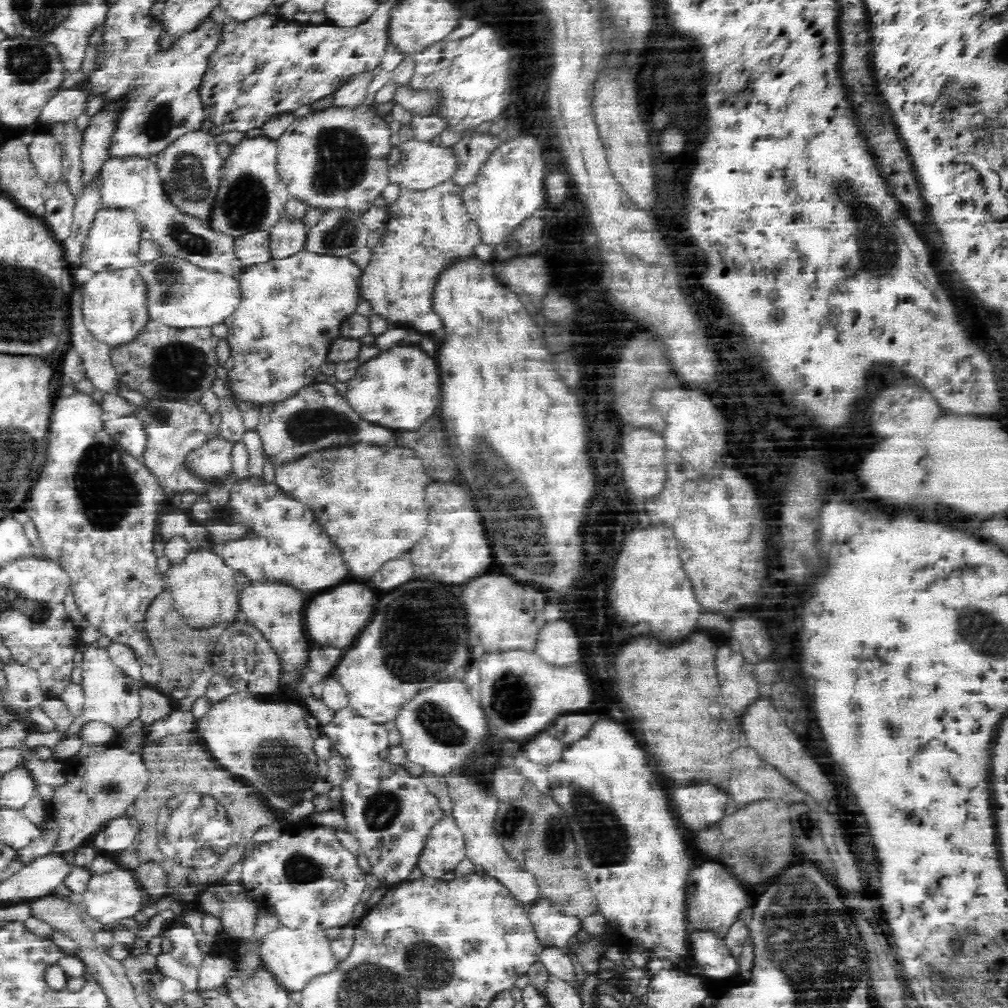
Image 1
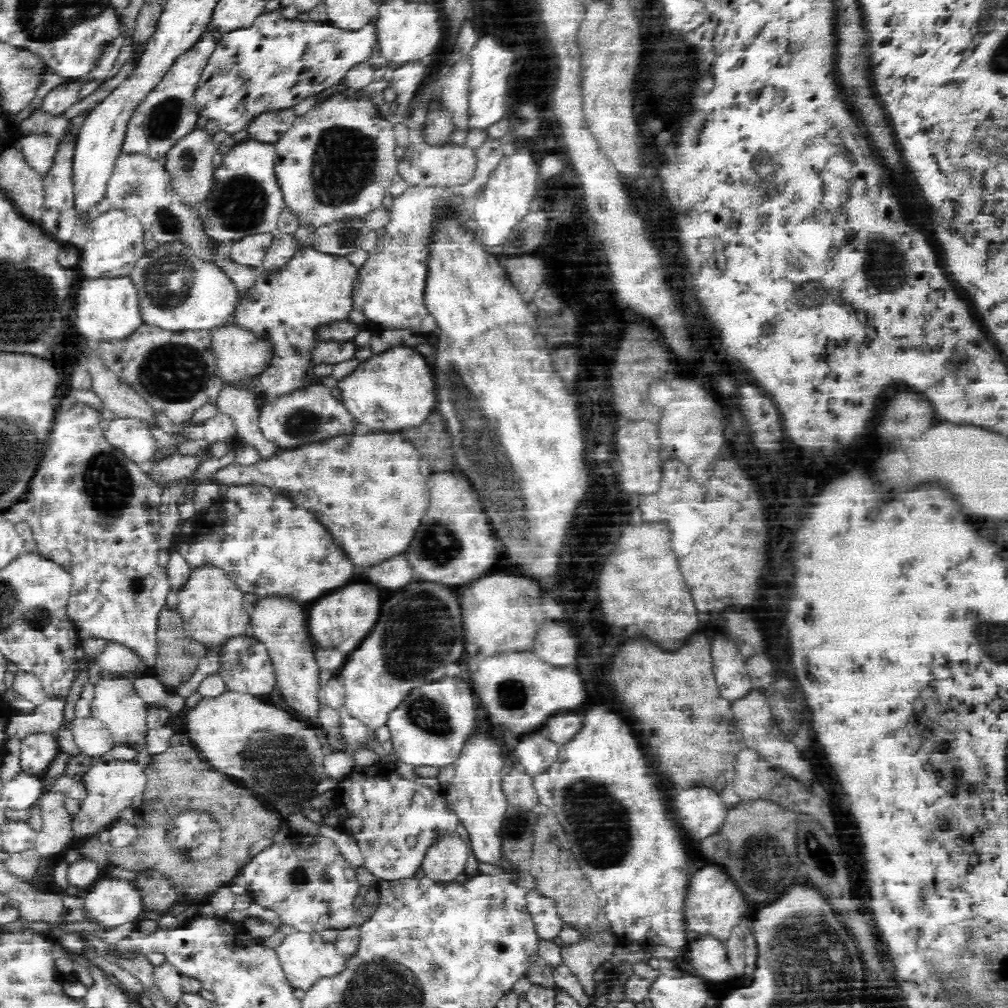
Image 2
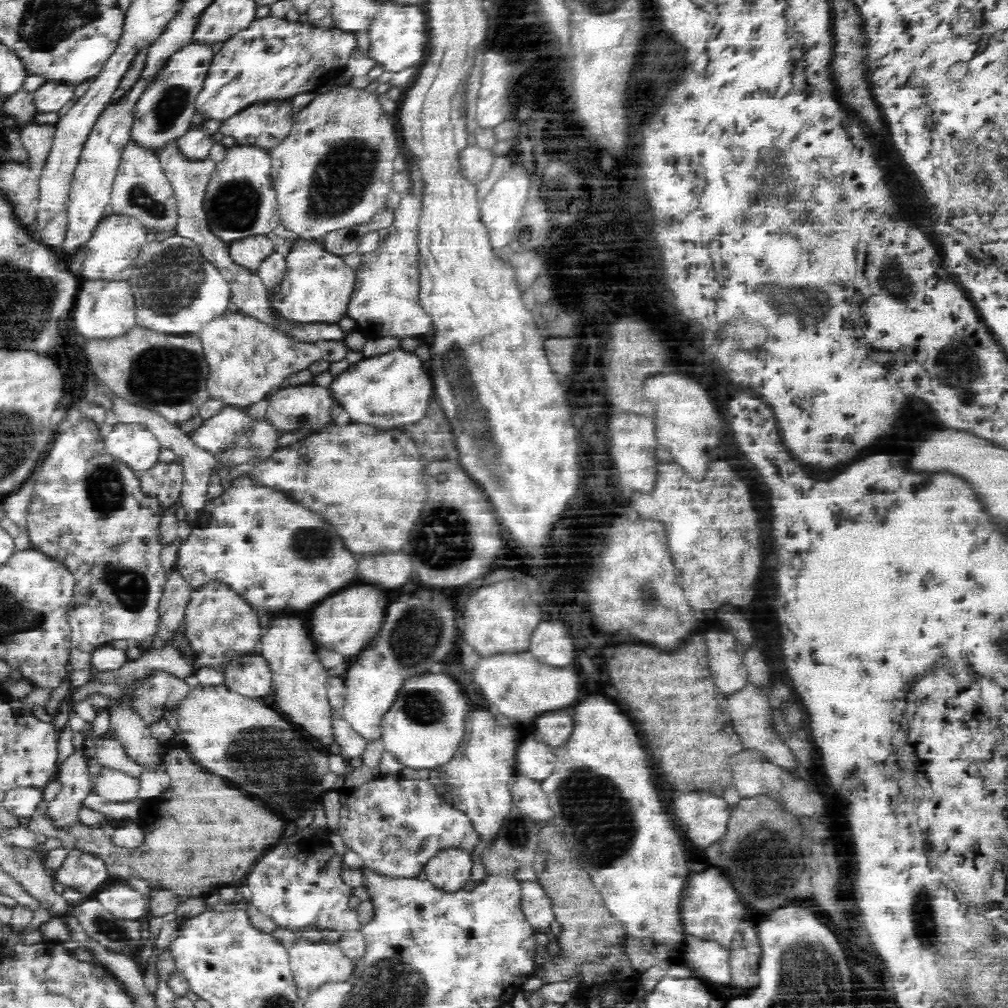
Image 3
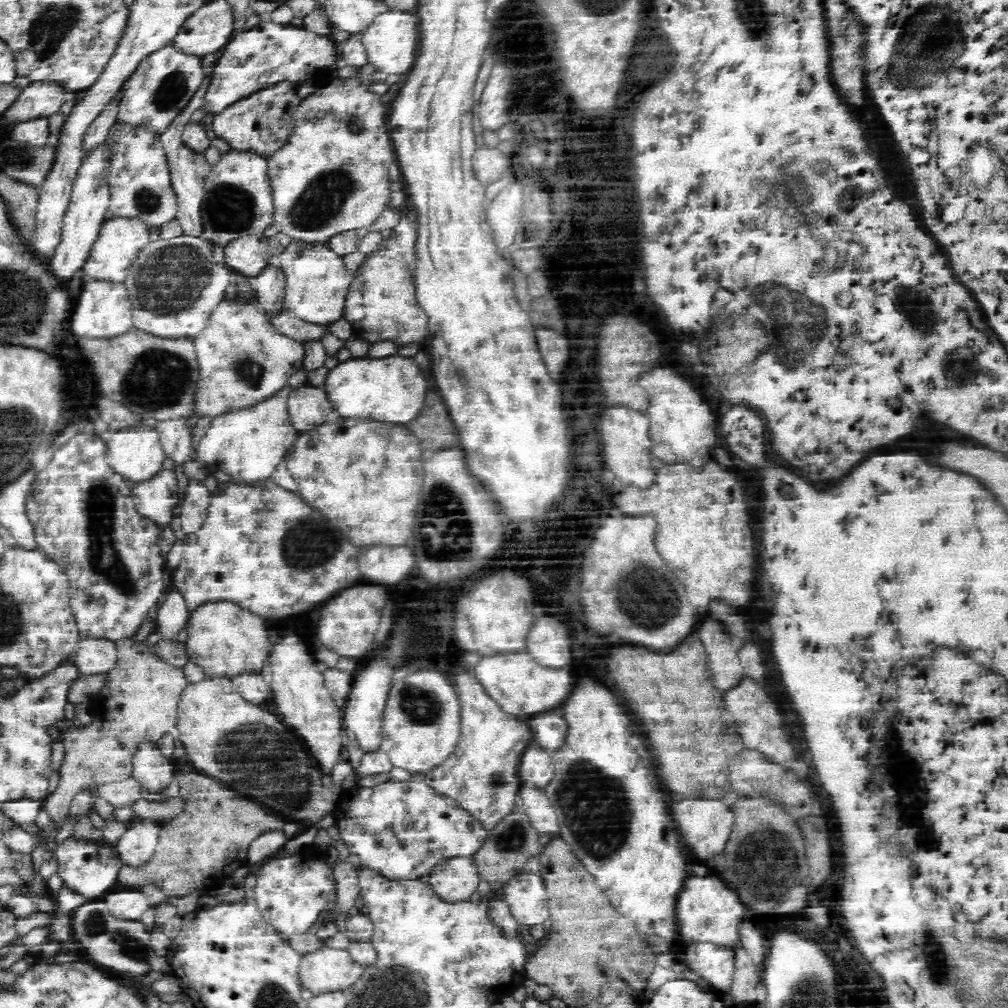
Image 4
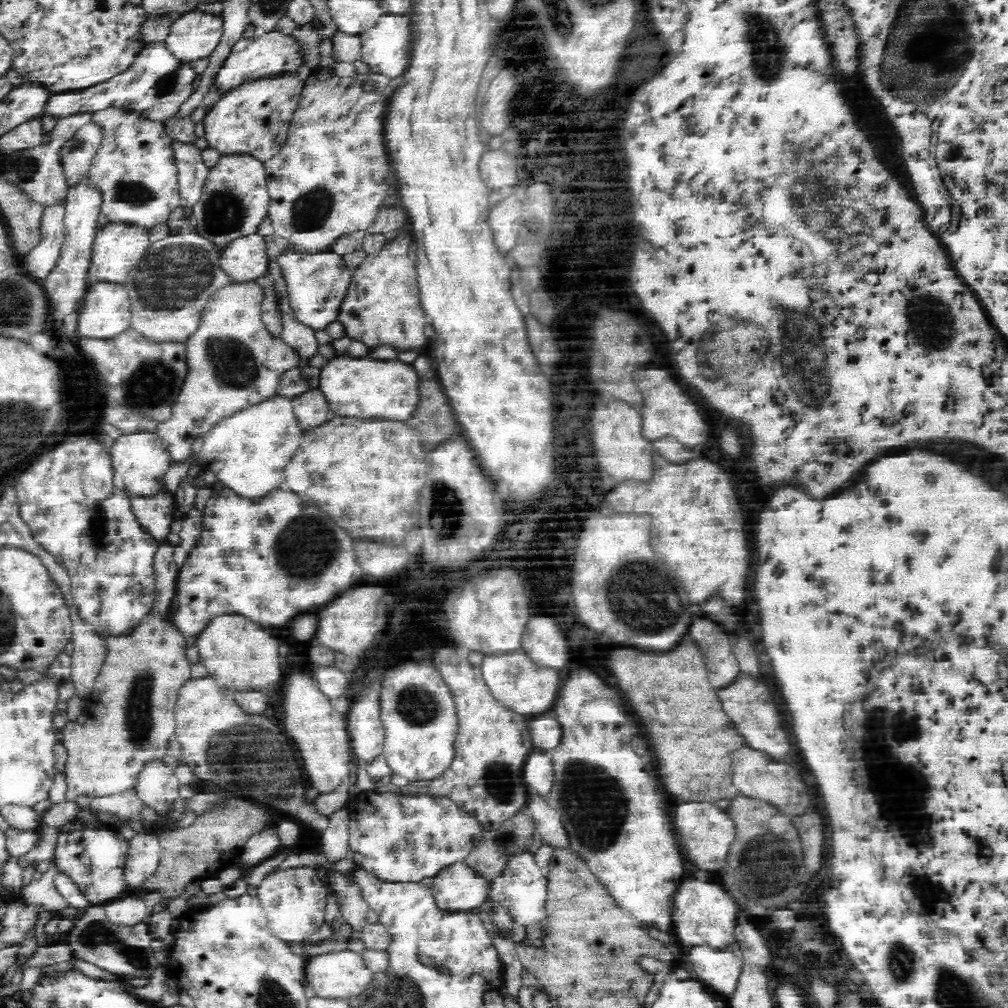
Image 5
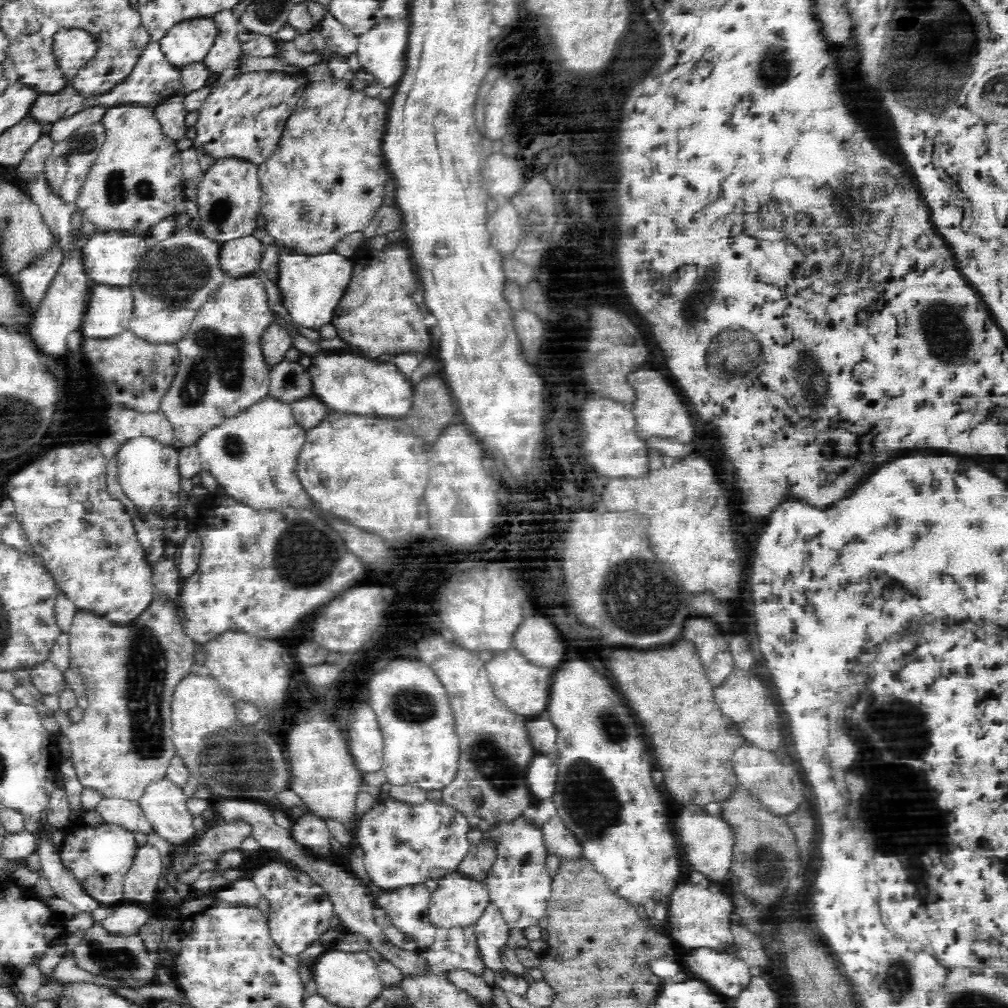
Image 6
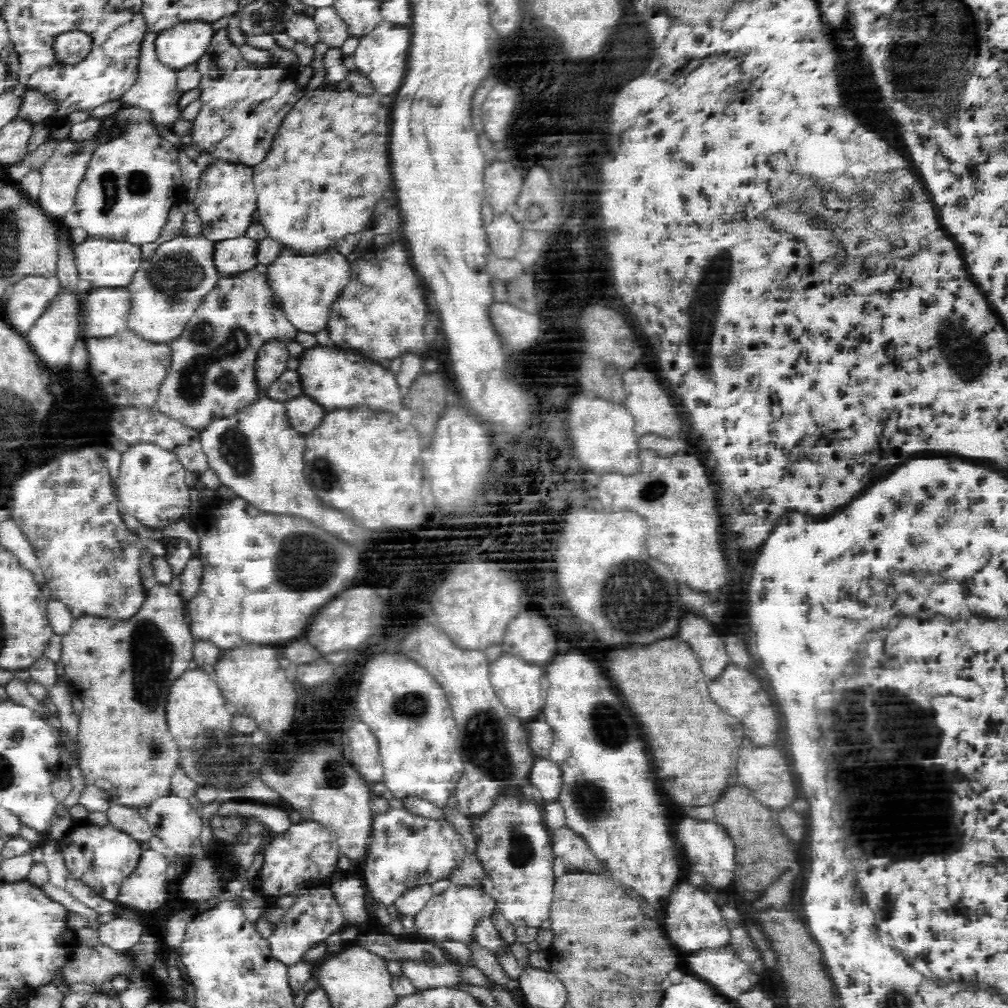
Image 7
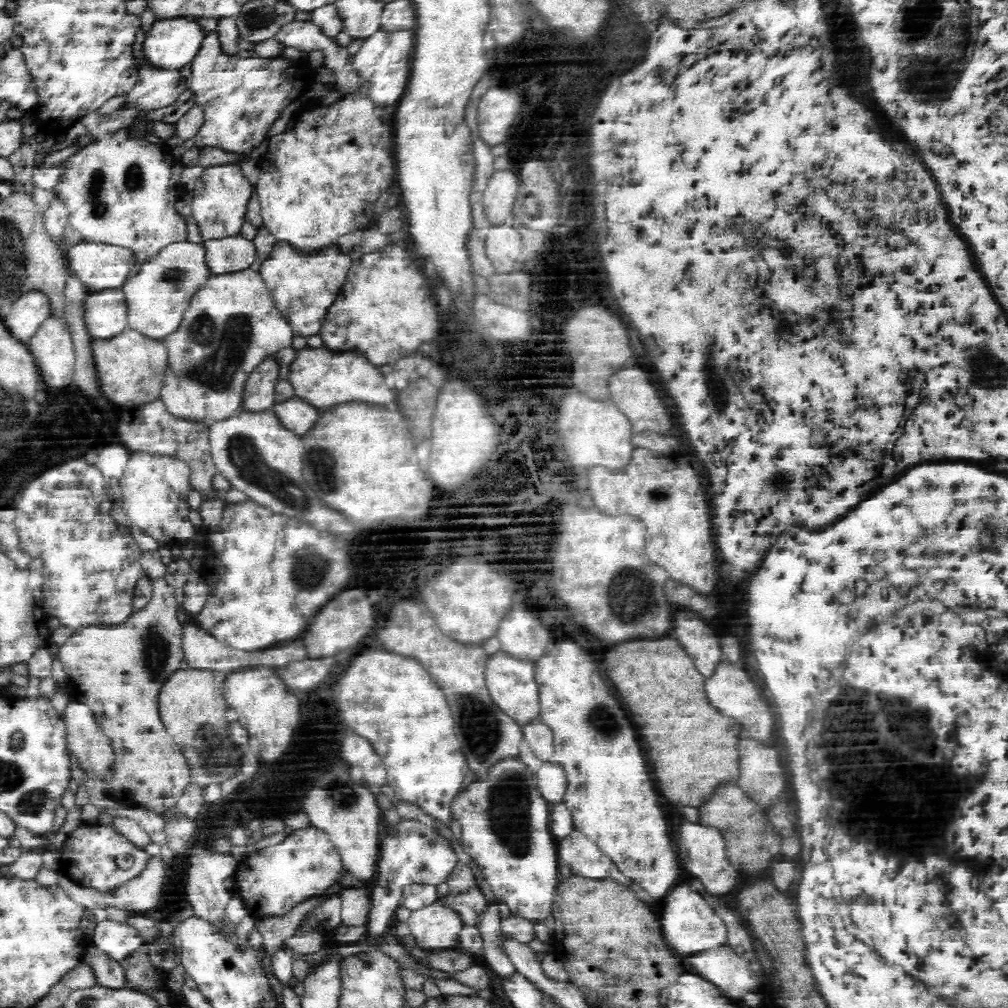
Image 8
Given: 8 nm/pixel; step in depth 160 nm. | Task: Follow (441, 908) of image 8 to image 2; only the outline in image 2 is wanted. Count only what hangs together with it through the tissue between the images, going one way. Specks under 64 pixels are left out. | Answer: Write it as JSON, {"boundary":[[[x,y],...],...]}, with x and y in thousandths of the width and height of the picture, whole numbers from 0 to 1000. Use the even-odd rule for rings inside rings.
{"boundary":[[[450,825],[436,826],[423,844],[418,860],[423,871],[436,876],[450,874],[460,867],[464,853],[464,837],[456,827]]]}

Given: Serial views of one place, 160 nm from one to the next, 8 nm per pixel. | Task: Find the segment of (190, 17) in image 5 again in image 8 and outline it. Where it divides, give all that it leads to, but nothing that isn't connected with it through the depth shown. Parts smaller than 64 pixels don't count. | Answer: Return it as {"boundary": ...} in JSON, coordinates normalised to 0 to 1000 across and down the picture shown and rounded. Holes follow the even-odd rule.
{"boundary":[[[190,18],[155,20],[142,44],[144,58],[156,67],[177,69],[192,61],[204,32]]]}

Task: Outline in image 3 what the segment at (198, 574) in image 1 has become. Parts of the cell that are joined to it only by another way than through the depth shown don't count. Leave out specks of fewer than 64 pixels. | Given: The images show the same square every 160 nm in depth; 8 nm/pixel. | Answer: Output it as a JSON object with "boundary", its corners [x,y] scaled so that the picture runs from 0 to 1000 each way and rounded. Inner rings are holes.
{"boundary":[[[206,576],[191,585],[188,597],[185,599],[182,617],[183,631],[194,647],[193,665],[200,662],[221,662],[229,653],[252,647],[260,624],[248,599],[220,576]]]}

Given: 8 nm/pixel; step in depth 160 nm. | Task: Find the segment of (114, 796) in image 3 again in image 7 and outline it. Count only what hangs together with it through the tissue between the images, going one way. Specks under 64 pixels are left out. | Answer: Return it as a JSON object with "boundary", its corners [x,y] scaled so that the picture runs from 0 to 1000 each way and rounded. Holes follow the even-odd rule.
{"boundary":[[[109,794],[105,809],[107,809],[109,818],[117,821],[117,823],[129,826],[129,829],[137,832],[140,836],[150,835],[153,832],[150,821],[145,813],[139,810],[136,801],[117,798]]]}

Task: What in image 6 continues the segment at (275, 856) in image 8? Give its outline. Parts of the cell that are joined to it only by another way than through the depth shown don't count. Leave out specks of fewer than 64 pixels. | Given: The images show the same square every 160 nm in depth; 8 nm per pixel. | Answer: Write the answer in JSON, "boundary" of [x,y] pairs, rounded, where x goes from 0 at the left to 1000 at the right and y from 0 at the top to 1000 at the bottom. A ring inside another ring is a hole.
{"boundary":[[[308,807],[302,808],[290,817],[290,828],[298,834],[310,848],[325,851],[329,847],[326,823],[323,814]]]}

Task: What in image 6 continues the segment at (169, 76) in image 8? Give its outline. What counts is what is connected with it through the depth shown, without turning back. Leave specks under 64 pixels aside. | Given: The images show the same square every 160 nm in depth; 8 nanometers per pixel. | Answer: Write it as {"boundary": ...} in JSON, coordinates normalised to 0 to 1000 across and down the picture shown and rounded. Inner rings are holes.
{"boundary":[[[177,93],[173,97],[167,97],[165,102],[153,110],[157,121],[160,123],[161,131],[175,141],[185,137],[185,130],[188,128],[183,122],[187,113],[182,105],[183,96],[183,93]]]}

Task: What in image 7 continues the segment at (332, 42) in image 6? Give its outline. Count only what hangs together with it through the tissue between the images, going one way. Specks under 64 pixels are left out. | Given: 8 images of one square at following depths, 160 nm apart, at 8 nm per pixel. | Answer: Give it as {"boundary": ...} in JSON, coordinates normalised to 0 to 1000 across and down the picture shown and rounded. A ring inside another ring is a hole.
{"boundary":[[[330,6],[323,8],[313,8],[310,16],[313,25],[315,27],[318,42],[329,48],[338,48],[347,36],[343,23],[335,16]]]}

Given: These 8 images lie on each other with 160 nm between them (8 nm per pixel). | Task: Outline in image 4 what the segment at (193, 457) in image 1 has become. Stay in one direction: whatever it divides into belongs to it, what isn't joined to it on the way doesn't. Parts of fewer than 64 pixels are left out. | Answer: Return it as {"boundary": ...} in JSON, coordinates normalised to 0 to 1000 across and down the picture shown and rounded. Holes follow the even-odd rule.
{"boundary":[[[160,464],[147,476],[129,478],[129,483],[137,509],[149,513],[161,526],[167,523],[179,500],[175,467]]]}

